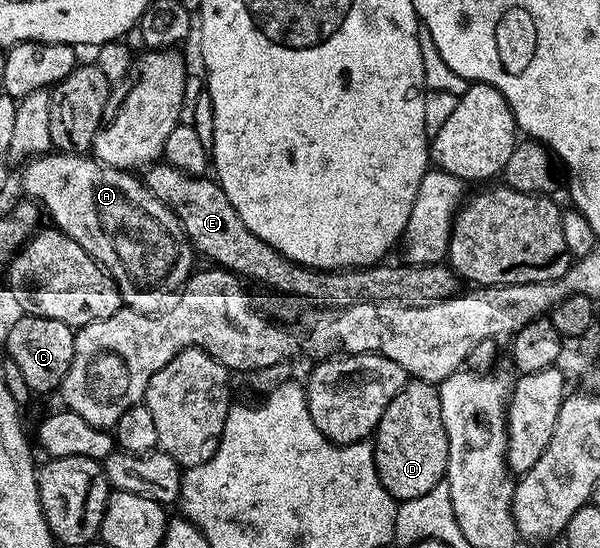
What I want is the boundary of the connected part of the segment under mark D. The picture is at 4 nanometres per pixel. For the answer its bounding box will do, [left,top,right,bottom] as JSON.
[374,380,448,502]

